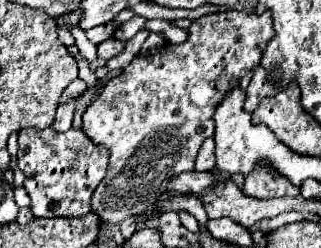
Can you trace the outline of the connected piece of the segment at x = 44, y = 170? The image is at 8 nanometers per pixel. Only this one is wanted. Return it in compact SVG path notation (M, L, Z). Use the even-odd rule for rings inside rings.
M26 128L18 134L18 168L24 172L24 188L32 200L30 210L38 218L52 216L84 216L90 212L90 196L106 174L108 150L96 146L82 130L68 130L66 134L52 128Z

